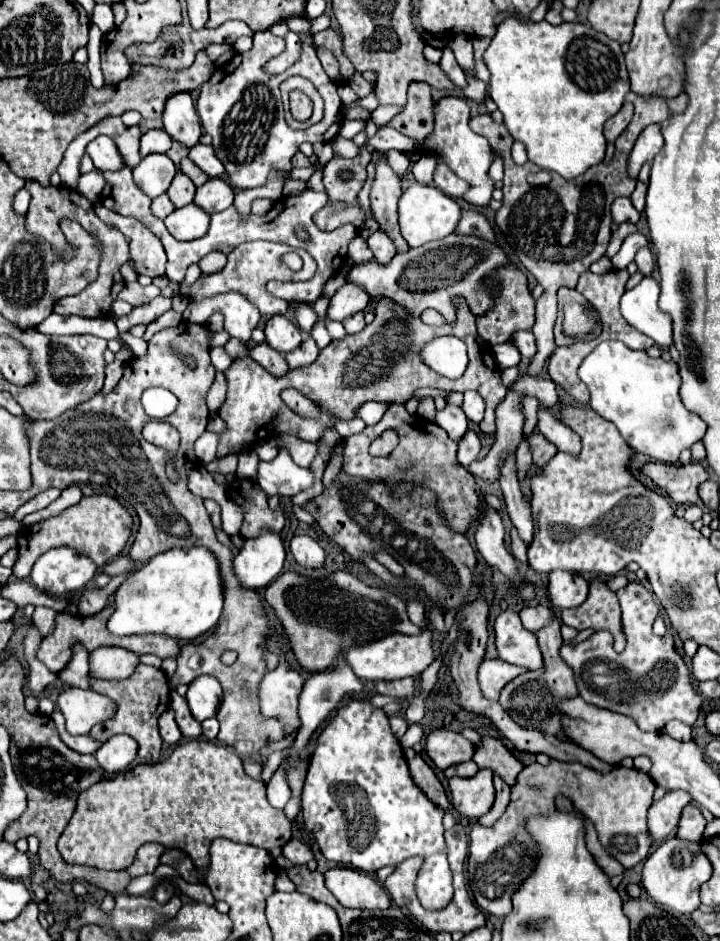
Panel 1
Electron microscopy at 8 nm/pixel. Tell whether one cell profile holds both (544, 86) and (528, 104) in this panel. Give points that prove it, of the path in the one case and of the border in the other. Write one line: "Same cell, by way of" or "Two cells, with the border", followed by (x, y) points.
Same cell, by way of (528, 88)

